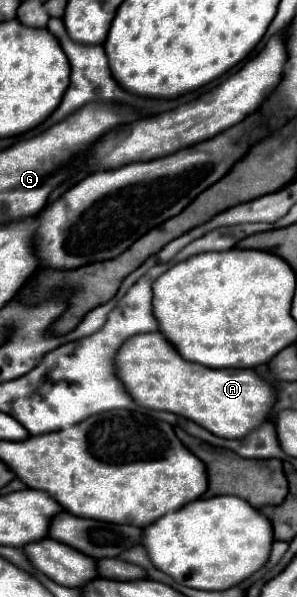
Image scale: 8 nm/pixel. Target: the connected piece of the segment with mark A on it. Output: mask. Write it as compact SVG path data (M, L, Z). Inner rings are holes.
M160 331L130 337L116 355L116 375L140 407L172 411L224 439L240 439L258 429L276 403L274 387L254 369L208 369L184 361Z

